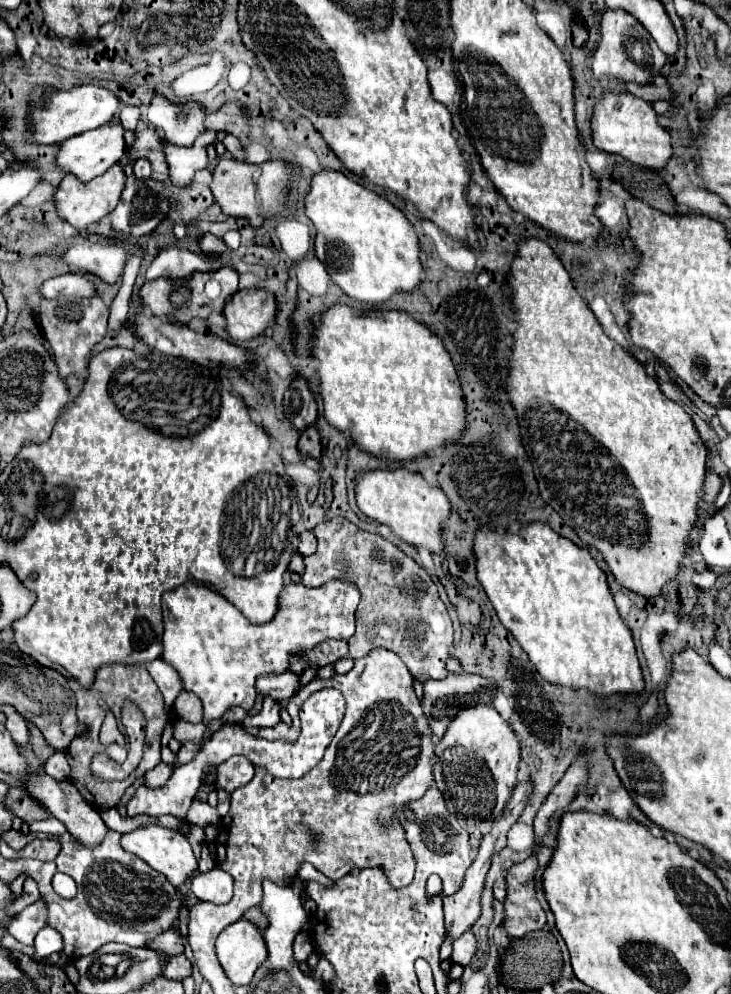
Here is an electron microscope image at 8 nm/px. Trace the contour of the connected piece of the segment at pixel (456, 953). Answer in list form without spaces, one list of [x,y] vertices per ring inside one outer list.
[[[467,930],[465,934],[461,934],[461,938],[457,938],[457,942],[453,942],[451,960],[453,960],[455,964],[467,966],[467,964],[471,962],[471,958],[475,956],[475,950],[477,950],[477,940],[475,940],[475,936]]]

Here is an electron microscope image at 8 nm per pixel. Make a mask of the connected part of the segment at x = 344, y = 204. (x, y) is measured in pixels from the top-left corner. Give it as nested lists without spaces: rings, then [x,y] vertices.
[[[321,170],[311,178],[305,196],[305,216],[315,226],[315,254],[325,264],[331,280],[351,298],[367,304],[379,304],[393,294],[411,292],[421,284],[423,264],[419,260],[419,242],[411,222],[383,196],[363,188],[341,172]]]

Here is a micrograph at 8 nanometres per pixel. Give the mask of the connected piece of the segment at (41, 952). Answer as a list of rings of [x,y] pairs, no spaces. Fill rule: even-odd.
[[[47,926],[47,928],[39,930],[33,948],[35,948],[35,954],[33,954],[35,962],[39,962],[41,958],[47,958],[47,956],[51,956],[55,952],[61,952],[61,948],[63,948],[61,934],[57,934],[53,928]]]

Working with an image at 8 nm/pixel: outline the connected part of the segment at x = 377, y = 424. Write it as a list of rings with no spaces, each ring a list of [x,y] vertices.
[[[333,304],[329,306],[319,322],[315,324],[313,332],[313,344],[311,344],[311,356],[319,360],[319,368],[317,368],[317,376],[319,376],[319,392],[323,398],[323,414],[327,418],[329,424],[333,424],[337,430],[341,430],[343,434],[351,436],[355,442],[363,444],[367,452],[371,452],[377,458],[387,458],[387,460],[395,460],[395,462],[407,462],[413,458],[421,458],[423,454],[431,452],[433,448],[443,448],[449,442],[453,442],[455,438],[459,438],[463,434],[465,428],[465,400],[461,394],[461,384],[457,378],[457,370],[445,350],[445,346],[441,344],[441,340],[421,322],[417,322],[413,316],[409,316],[407,312],[397,312],[397,310],[389,310],[389,312],[357,312],[349,306],[343,304]]]

